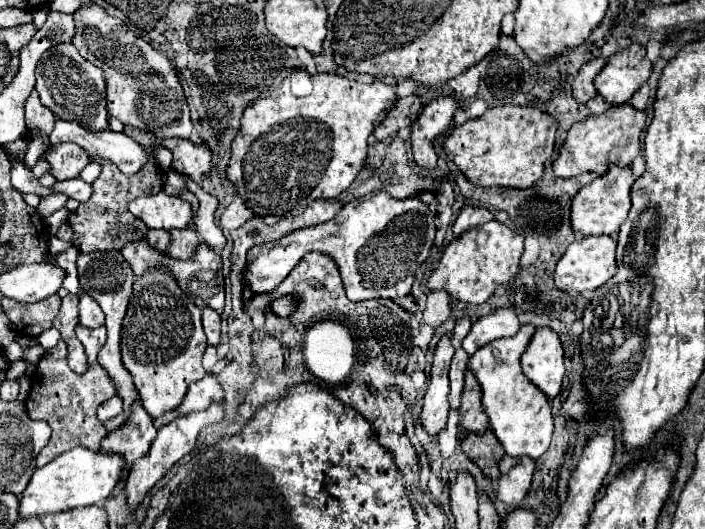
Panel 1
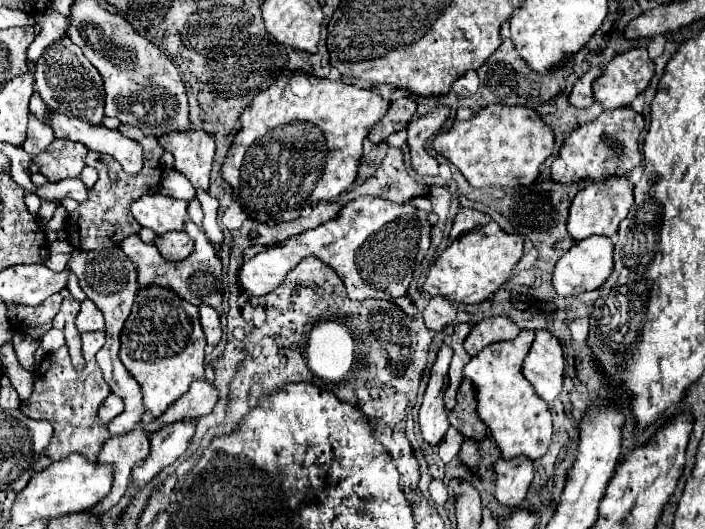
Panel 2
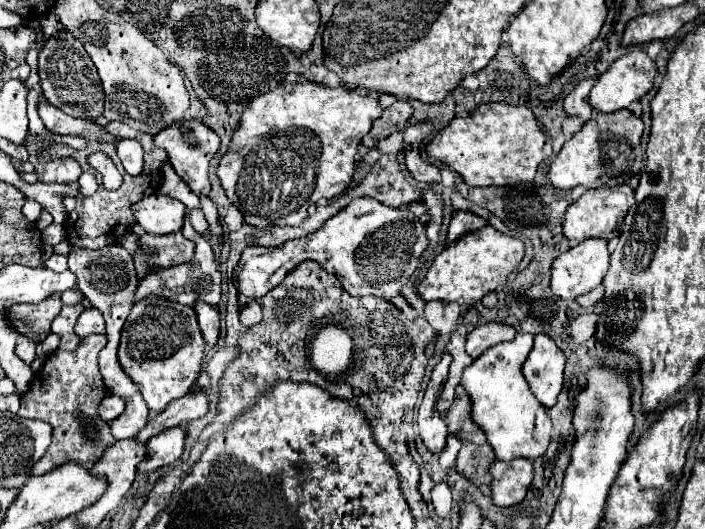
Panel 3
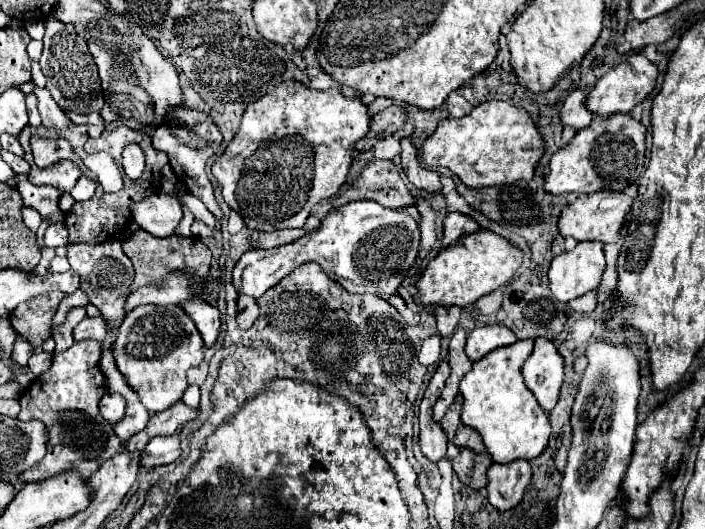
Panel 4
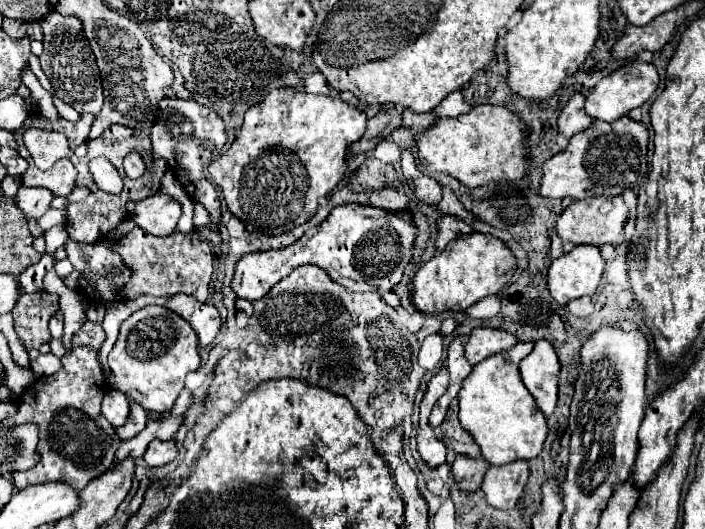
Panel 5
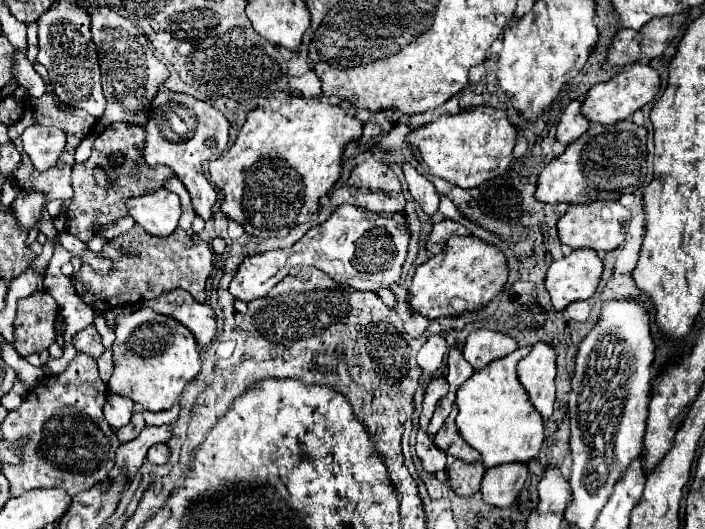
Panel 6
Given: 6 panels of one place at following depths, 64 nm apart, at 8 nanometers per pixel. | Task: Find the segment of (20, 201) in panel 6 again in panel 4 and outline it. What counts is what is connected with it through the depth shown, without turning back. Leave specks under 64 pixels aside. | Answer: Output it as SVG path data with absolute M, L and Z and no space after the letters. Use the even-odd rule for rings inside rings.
M28 180L18 182L16 188L22 194L23 206L36 209L42 217L62 213L58 206L58 200L62 193L58 188L28 184Z

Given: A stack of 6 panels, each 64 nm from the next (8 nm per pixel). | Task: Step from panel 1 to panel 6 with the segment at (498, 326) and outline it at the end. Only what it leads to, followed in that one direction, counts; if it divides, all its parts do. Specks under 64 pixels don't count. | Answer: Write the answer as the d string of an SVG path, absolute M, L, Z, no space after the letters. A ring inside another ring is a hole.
M472 330L462 348L464 358L472 364L474 370L484 368L488 362L510 354L516 348L516 340L502 332L494 330Z

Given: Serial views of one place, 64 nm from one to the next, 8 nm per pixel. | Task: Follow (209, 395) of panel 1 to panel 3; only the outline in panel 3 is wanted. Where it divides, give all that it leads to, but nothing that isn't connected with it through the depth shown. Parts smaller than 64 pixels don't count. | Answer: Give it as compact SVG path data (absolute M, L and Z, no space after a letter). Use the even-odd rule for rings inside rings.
M194 388L192 392L188 392L186 396L182 396L180 400L172 400L172 404L168 404L168 408L164 412L160 412L158 416L154 416L140 432L138 432L138 440L148 442L154 434L164 432L166 428L172 426L180 426L186 422L192 422L196 418L202 418L208 412L208 392L204 388Z

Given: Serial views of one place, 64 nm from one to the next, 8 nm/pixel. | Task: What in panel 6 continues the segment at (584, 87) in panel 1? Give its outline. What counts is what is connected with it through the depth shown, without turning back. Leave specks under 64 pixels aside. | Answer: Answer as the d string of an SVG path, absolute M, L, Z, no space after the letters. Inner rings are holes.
M572 100L566 110L562 112L560 120L558 120L558 132L556 132L556 138L562 142L562 144L570 144L570 140L576 140L582 136L582 132L588 130L590 122L584 118L584 114L580 112L580 106L582 102L580 100Z

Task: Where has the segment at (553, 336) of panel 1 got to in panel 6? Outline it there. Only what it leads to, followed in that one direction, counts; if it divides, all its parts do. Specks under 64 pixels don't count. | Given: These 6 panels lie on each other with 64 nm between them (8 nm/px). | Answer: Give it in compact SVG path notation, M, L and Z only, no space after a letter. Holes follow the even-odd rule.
M540 342L534 344L530 354L518 362L518 378L530 394L530 402L542 414L544 420L552 416L556 400L556 354L554 348Z

